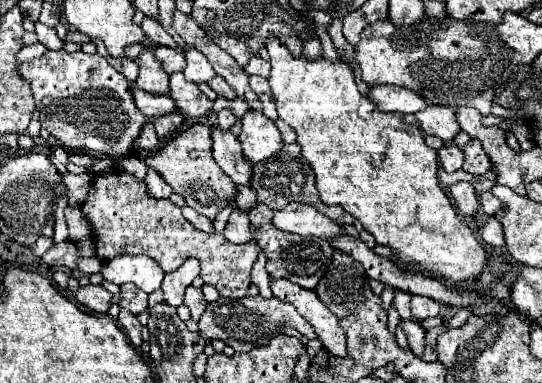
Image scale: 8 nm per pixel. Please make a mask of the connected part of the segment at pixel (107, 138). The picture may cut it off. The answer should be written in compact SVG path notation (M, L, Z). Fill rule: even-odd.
M48 50L40 58L22 64L20 76L24 76L32 88L42 126L56 136L66 150L72 148L120 158L130 150L146 122L132 100L132 82L124 80L124 76L98 54Z

